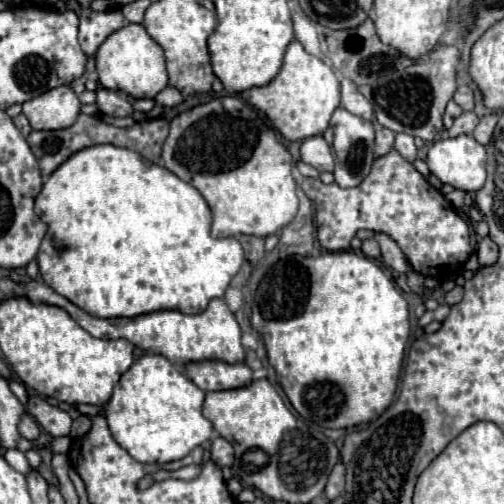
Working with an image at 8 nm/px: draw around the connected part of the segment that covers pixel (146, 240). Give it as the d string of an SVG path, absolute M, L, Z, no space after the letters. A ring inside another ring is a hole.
M97 144L95 148L83 148L83 152L75 152L75 156L71 156L71 160L67 160L67 164L61 164L61 166L59 166L59 168L57 168L49 178L47 178L47 182L43 184L39 196L35 198L35 214L37 214L37 216L47 224L47 236L45 236L45 240L43 240L43 244L41 244L39 252L37 252L37 264L39 264L39 272L41 272L43 282L47 282L47 286L51 286L57 294L65 296L67 300L71 300L71 302L73 302L75 306L79 306L81 310L87 310L91 316L99 316L99 318L117 318L117 316L127 316L127 318L129 318L129 316L139 316L139 314L147 314L147 312L157 312L157 310L175 310L175 308L179 308L179 312L185 312L185 314L199 314L199 312L203 312L203 310L207 308L207 304L209 304L211 298L221 298L221 296L225 294L225 290L227 290L231 278L239 272L239 268L241 268L241 264L243 264L243 248L241 248L241 244L239 244L235 238L215 240L215 238L209 236L209 214L211 214L211 210L209 210L207 202L203 200L203 196L201 196L201 194L199 194L191 184L179 180L179 178L177 178L173 172L169 172L167 168L157 166L157 164L153 164L153 162L147 162L147 160L145 160L143 156L139 156L137 152L127 150L127 148L117 148L117 146L113 146L113 144Z

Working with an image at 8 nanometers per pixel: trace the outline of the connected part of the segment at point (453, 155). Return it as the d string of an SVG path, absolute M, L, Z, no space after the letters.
M473 136L437 140L427 154L429 172L453 188L473 192L485 184L487 152Z

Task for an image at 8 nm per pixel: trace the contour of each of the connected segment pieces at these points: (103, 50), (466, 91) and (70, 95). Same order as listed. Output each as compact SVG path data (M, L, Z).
M127 24L113 32L97 50L97 72L103 88L127 92L133 98L155 98L167 86L165 56L143 24Z
M459 86L453 98L463 110L473 110L473 106L475 106L475 96L473 96L473 90L469 86Z
M59 86L43 92L23 104L23 114L33 130L61 130L69 128L81 112L79 96L71 86Z

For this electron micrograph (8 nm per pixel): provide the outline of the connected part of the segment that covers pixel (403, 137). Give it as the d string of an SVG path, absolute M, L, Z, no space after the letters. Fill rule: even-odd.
M399 132L397 138L395 138L395 144L393 148L409 162L415 162L415 156L417 156L417 148L413 144L413 136L407 136L405 132Z

